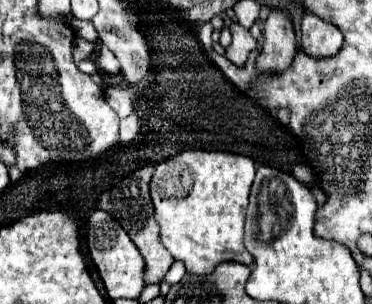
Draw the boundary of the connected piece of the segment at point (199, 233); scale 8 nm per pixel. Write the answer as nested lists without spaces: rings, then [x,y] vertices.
[[[188,150],[156,164],[150,182],[150,198],[154,206],[154,218],[160,226],[160,240],[172,254],[172,258],[180,260],[186,266],[188,274],[210,274],[220,262],[240,262],[244,266],[252,264],[252,256],[246,252],[242,236],[244,236],[248,194],[254,174],[256,164],[248,156],[230,152]]]

